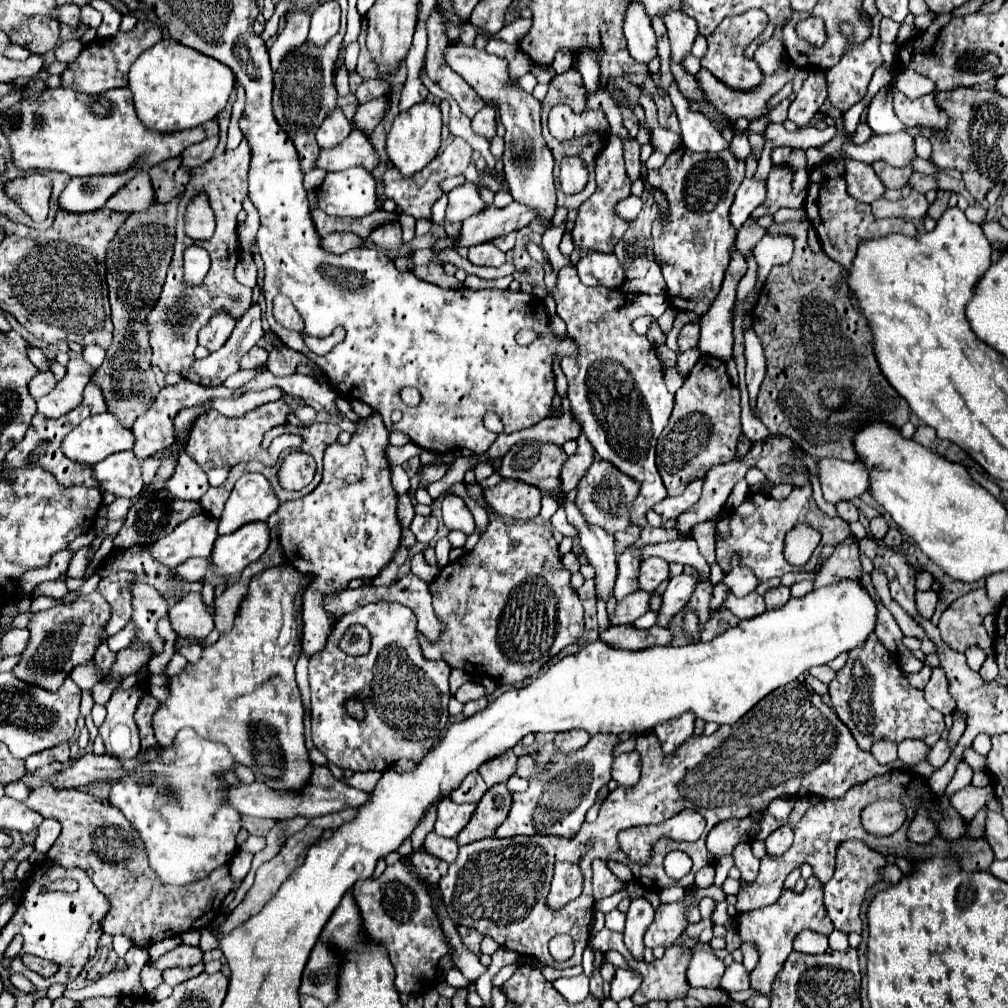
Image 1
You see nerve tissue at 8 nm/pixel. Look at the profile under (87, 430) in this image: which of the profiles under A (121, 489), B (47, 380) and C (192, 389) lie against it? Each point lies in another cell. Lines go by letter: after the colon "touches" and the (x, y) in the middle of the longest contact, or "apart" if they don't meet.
A: touches (112, 454)
B: apart
C: touches (135, 438)

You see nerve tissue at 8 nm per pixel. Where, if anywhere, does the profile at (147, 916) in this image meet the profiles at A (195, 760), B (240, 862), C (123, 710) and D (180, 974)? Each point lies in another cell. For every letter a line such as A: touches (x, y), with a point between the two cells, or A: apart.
A: touches (147, 859)
B: touches (231, 875)
C: touches (111, 755)
D: apart

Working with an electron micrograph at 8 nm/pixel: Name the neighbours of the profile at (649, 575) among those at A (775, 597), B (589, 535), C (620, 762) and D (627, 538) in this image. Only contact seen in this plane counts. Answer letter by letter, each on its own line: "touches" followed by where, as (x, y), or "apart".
A: apart
B: apart
C: apart
D: apart

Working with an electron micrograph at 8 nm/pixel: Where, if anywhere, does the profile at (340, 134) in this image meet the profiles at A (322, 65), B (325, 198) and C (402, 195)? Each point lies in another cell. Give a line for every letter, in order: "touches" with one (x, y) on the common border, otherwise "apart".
A: touches (319, 127)
B: apart
C: apart

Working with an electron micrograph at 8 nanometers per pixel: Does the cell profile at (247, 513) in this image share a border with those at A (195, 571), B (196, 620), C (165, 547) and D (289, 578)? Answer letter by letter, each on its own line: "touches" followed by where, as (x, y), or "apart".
A: apart
B: apart
C: touches (217, 528)
D: apart

